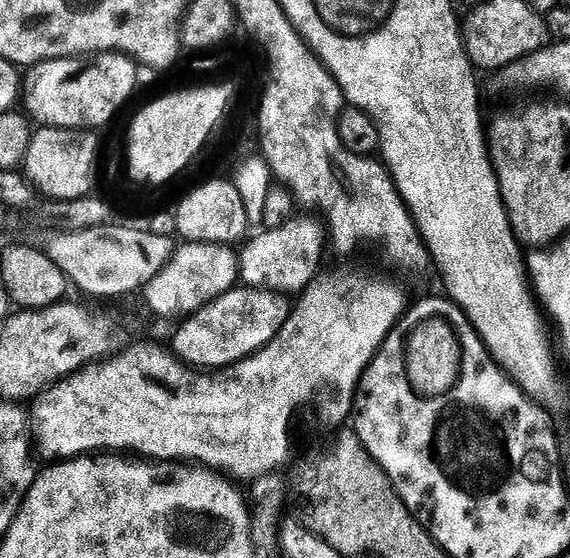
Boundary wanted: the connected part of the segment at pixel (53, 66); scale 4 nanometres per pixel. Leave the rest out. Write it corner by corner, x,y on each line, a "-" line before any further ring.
112,52
82,58
49,58
30,71
31,84
26,85
25,102
31,109
30,117
43,126
58,126
61,130
86,130
107,126
119,114
119,109
130,100
139,86
139,70
134,58

